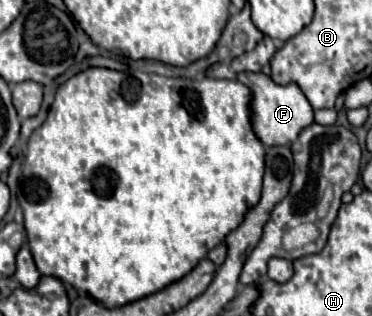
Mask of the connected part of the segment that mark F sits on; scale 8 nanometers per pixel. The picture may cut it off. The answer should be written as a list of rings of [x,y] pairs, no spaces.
[[[240,73],[238,81],[244,83],[246,87],[250,87],[254,99],[252,99],[252,125],[254,125],[254,133],[258,135],[258,139],[268,145],[290,145],[296,135],[300,135],[300,131],[304,127],[308,127],[310,123],[314,123],[314,111],[312,105],[308,103],[306,95],[302,93],[302,89],[296,83],[288,83],[288,85],[278,85],[274,83],[266,73]]]

